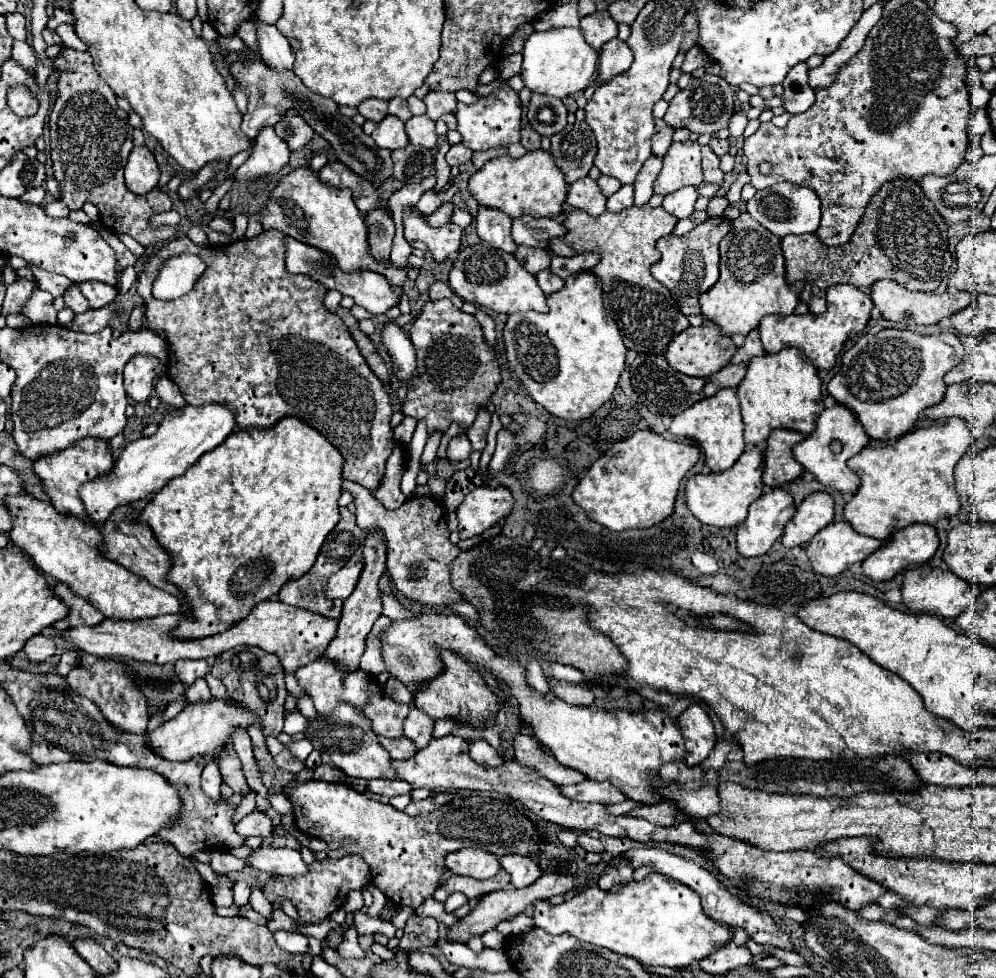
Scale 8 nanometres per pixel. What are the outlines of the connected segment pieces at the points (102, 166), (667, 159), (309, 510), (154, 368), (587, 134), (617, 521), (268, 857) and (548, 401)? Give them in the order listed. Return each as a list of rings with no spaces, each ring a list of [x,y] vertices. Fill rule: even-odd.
[[[62,45],[62,51],[52,59],[56,71],[60,73],[58,77],[58,95],[54,101],[54,107],[50,111],[50,157],[54,163],[54,179],[60,183],[62,197],[70,209],[82,209],[86,201],[94,203],[100,209],[100,221],[104,227],[110,231],[118,233],[128,233],[134,237],[140,245],[148,247],[158,241],[168,241],[176,237],[174,227],[150,227],[148,219],[156,213],[170,211],[172,209],[172,199],[158,187],[154,188],[146,195],[134,195],[132,191],[126,189],[124,185],[124,167],[128,161],[130,151],[134,149],[132,145],[132,125],[128,123],[128,113],[118,107],[114,91],[100,79],[100,75],[94,71],[92,57],[88,51],[76,51],[72,47]]]
[[[698,141],[672,143],[664,155],[664,167],[654,183],[654,193],[668,195],[686,185],[698,187],[704,181],[700,169],[700,145]]]
[[[284,417],[282,421],[272,425],[270,429],[248,427],[248,429],[234,431],[222,445],[218,445],[218,449],[212,449],[210,453],[204,453],[198,459],[198,465],[194,465],[194,469],[186,471],[182,477],[174,477],[174,481],[168,481],[166,489],[158,491],[154,495],[154,499],[144,507],[144,511],[138,515],[138,521],[148,523],[152,527],[154,535],[158,537],[160,545],[164,545],[166,551],[170,549],[174,561],[172,561],[172,569],[170,569],[168,579],[182,593],[186,593],[186,597],[192,605],[192,617],[196,621],[180,623],[178,629],[174,631],[174,635],[200,639],[200,637],[208,637],[208,635],[214,635],[214,633],[222,633],[232,623],[246,617],[246,613],[250,613],[250,609],[254,605],[258,605],[264,599],[270,599],[272,595],[276,595],[290,577],[302,577],[314,565],[316,555],[318,555],[326,535],[340,521],[338,499],[342,495],[342,481],[344,481],[342,479],[342,455],[338,453],[338,449],[334,449],[334,445],[330,445],[330,441],[326,441],[326,437],[322,437],[322,433],[318,433],[316,429],[310,429],[310,425],[306,425],[304,421],[298,421],[298,417]]]
[[[136,355],[132,357],[124,367],[124,389],[130,399],[144,403],[150,399],[154,381],[158,373],[162,373],[164,365],[158,363],[158,359],[148,355]]]
[[[586,123],[566,125],[562,133],[556,133],[552,139],[550,153],[556,159],[556,165],[562,169],[568,183],[586,177],[596,157],[594,131]]]
[[[646,429],[632,437],[612,443],[612,447],[592,463],[586,477],[574,487],[572,499],[586,511],[586,515],[612,529],[644,529],[664,521],[676,501],[682,477],[698,461],[700,449],[678,441],[666,441],[658,433]]]
[[[266,843],[258,849],[254,849],[254,853],[248,857],[248,863],[252,867],[272,873],[272,875],[296,877],[296,875],[310,871],[296,849],[272,849]]]
[[[582,271],[578,275],[570,275],[564,281],[562,291],[548,295],[548,313],[514,313],[508,315],[506,327],[502,331],[506,357],[512,371],[518,379],[528,387],[530,397],[540,403],[550,415],[560,419],[588,419],[596,409],[600,409],[614,393],[618,385],[618,377],[626,365],[626,347],[622,343],[620,329],[616,321],[608,315],[602,303],[602,285],[598,279]]]

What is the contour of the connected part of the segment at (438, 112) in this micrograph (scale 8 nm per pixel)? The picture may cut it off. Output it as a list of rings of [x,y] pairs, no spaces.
[[[430,91],[426,97],[424,97],[424,103],[426,103],[426,115],[432,119],[432,121],[438,121],[442,115],[456,115],[456,105],[458,105],[458,99],[454,93],[444,93],[444,91]]]

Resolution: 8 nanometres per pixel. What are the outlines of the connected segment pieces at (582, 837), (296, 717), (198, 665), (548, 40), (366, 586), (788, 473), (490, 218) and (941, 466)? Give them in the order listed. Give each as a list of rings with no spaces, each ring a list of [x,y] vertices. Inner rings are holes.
[[[580,833],[578,835],[578,845],[584,847],[586,851],[592,851],[592,853],[602,853],[602,843],[598,839],[592,839],[590,835],[586,833]]]
[[[292,711],[284,721],[284,733],[288,735],[296,735],[306,729],[308,729],[308,719],[300,711]]]
[[[176,661],[176,675],[184,685],[192,685],[198,677],[208,675],[206,661]]]
[[[554,27],[544,33],[532,33],[524,43],[522,55],[524,63],[520,75],[524,85],[530,91],[554,95],[558,99],[584,91],[592,83],[598,65],[598,51],[586,43],[582,29],[576,27]]]
[[[370,533],[366,543],[364,543],[364,569],[360,573],[358,585],[352,591],[352,595],[346,601],[343,601],[343,610],[336,637],[332,639],[330,647],[322,655],[322,657],[332,659],[334,663],[338,663],[340,667],[344,667],[344,671],[358,669],[360,657],[362,657],[362,653],[366,649],[366,637],[368,637],[374,621],[382,615],[382,601],[380,601],[378,579],[384,573],[384,569],[386,569],[386,543],[382,541],[380,533]]]
[[[776,429],[774,433],[770,433],[766,441],[768,443],[766,465],[764,465],[764,475],[762,475],[764,485],[780,487],[800,477],[804,467],[798,461],[794,461],[792,445],[802,439],[804,439],[802,433],[790,431],[790,429]]]
[[[478,207],[478,217],[476,217],[476,233],[480,235],[482,241],[488,241],[490,245],[514,253],[516,243],[510,237],[510,227],[512,227],[512,219],[506,217],[502,211],[498,209],[490,209],[490,207]]]
[[[942,419],[942,421],[920,421],[914,431],[904,437],[880,445],[868,445],[864,451],[854,455],[848,465],[860,477],[860,487],[854,497],[844,507],[844,519],[860,535],[874,539],[888,539],[894,531],[904,529],[912,523],[930,523],[936,525],[940,519],[950,519],[958,513],[960,503],[954,491],[954,465],[966,453],[974,442],[972,429],[962,419]]]

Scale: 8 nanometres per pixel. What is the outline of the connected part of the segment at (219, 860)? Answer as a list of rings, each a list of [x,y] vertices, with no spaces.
[[[218,849],[218,851],[212,851],[212,861],[210,861],[210,865],[214,865],[214,871],[216,871],[218,875],[228,875],[228,873],[232,873],[232,871],[240,871],[240,869],[246,865],[246,861],[234,857],[234,855],[228,853],[226,849]]]

